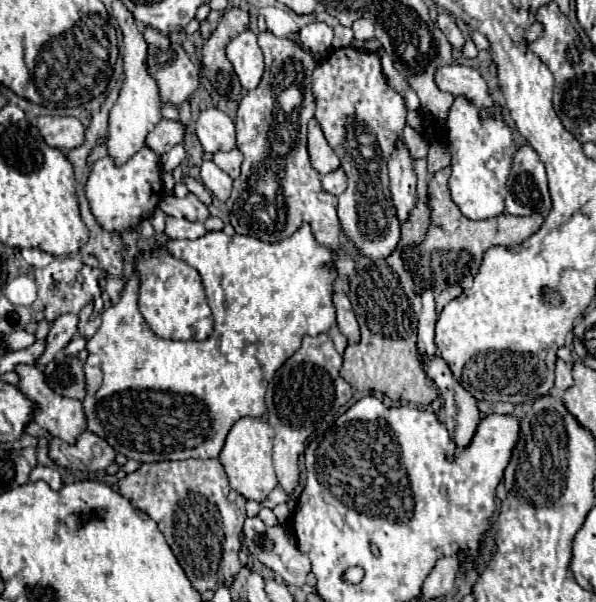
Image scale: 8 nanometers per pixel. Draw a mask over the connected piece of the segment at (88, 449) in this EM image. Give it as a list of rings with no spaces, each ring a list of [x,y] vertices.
[[[82,432],[74,444],[62,442],[60,438],[52,438],[48,456],[62,468],[96,472],[110,466],[114,462],[116,452],[100,436],[92,432]]]

